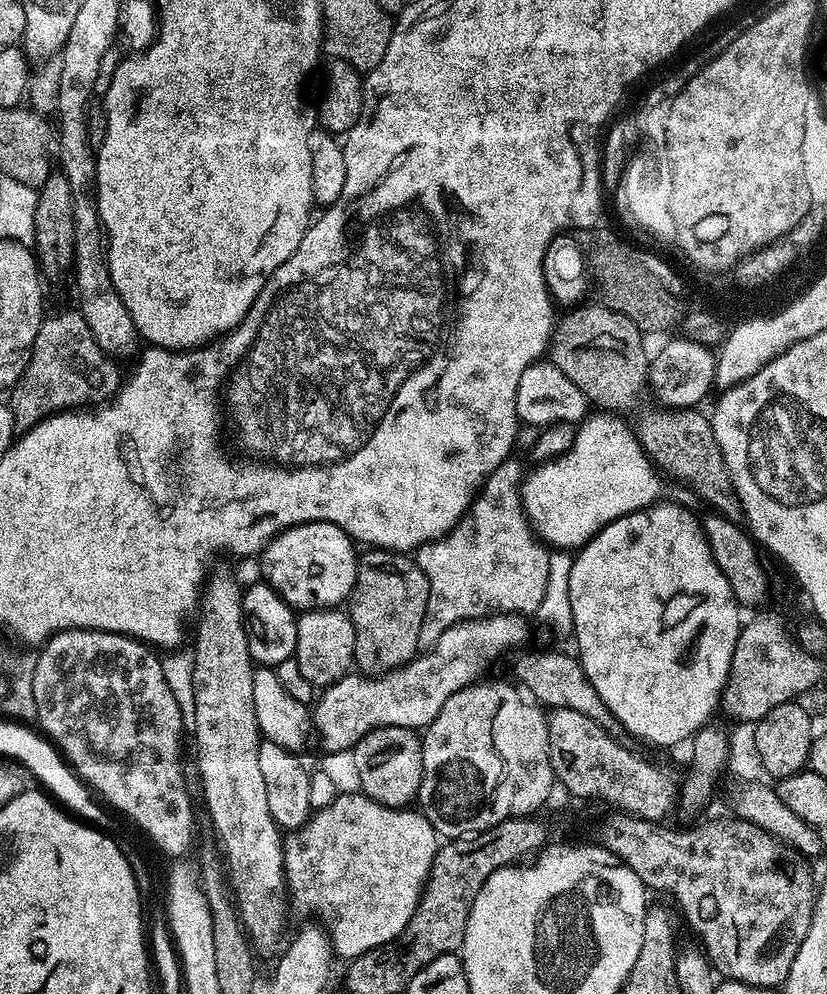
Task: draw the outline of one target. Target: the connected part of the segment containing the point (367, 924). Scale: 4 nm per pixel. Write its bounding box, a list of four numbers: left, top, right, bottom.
[284,790,438,958]

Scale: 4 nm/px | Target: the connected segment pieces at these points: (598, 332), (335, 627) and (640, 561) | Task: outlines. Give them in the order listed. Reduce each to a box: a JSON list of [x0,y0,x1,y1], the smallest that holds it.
[[550,302,650,414],[294,607,354,690],[568,502,742,748]]

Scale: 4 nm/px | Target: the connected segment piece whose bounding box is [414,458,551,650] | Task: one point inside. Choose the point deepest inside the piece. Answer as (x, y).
(491, 562)

